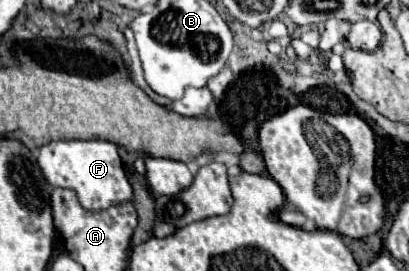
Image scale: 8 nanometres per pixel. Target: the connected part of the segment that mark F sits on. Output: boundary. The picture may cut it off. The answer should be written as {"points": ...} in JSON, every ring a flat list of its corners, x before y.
{"points":[[50,141,38,151,38,167,52,187,72,189,86,211,132,201,132,187,122,169,118,147,110,141]]}

